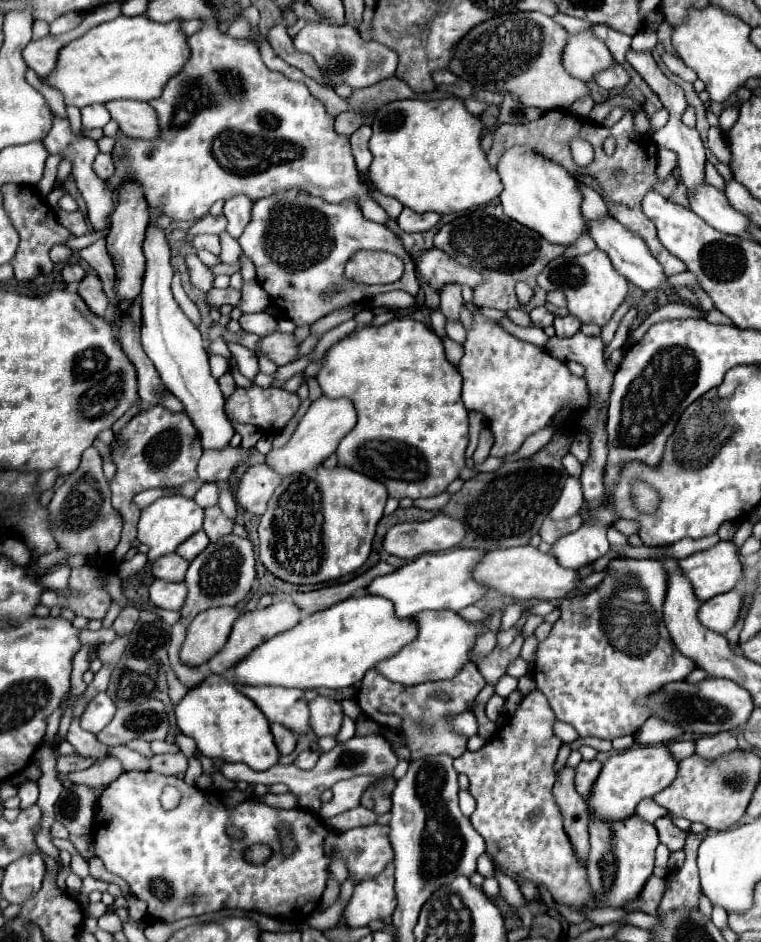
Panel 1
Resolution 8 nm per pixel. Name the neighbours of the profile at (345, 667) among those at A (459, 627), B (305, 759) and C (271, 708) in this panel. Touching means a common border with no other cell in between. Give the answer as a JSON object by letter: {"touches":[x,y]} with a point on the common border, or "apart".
{"A":{"touches":[404,645]},"B":"apart","C":{"touches":[271,684]}}

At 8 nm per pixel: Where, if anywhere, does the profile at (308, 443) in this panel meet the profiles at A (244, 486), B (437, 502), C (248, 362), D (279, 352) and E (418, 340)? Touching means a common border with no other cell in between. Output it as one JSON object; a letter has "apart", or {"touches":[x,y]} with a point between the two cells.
{"A":{"touches":[273,470]},"B":"apart","C":"apart","D":"apart","E":{"touches":[353,409]}}

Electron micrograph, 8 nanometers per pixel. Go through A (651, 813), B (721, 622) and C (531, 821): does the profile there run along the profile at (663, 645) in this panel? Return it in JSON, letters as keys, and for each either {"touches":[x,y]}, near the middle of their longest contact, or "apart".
{"A":"apart","B":"apart","C":{"touches":[548,702]}}

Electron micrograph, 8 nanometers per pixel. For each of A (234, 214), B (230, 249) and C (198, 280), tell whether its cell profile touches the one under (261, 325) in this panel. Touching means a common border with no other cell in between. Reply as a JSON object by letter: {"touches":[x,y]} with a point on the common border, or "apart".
{"A":"apart","B":"apart","C":"apart"}

